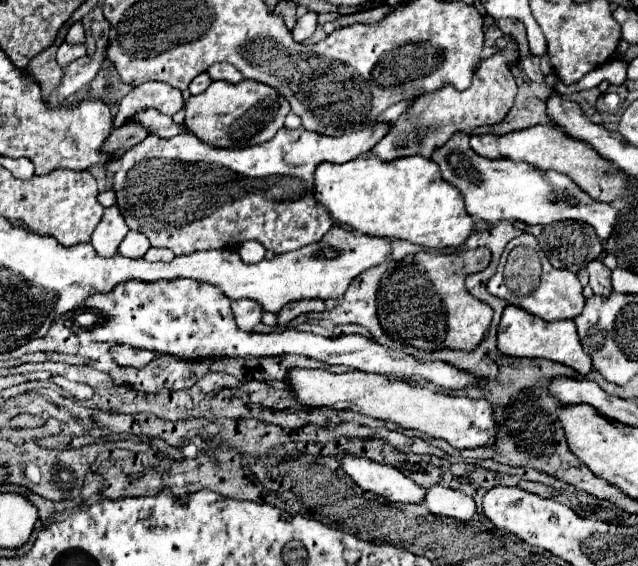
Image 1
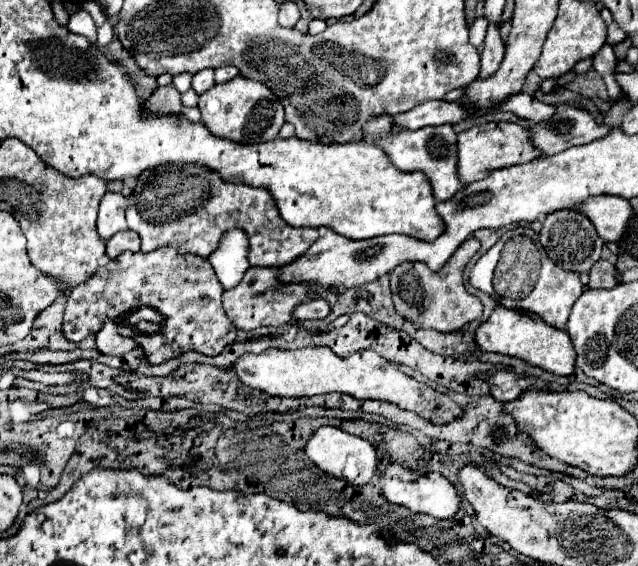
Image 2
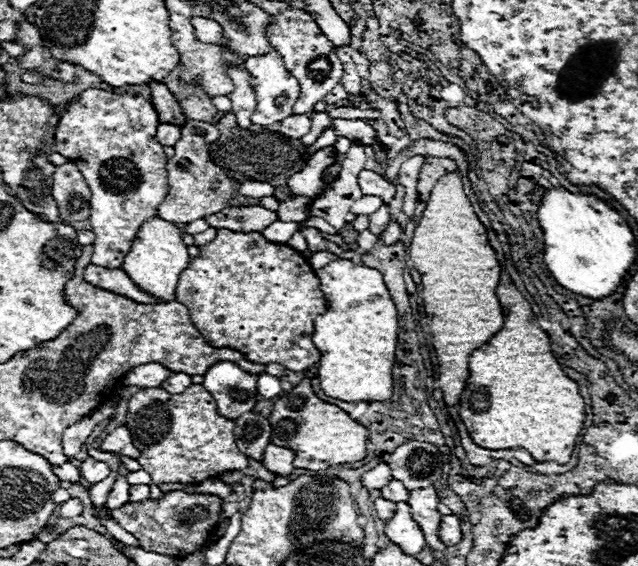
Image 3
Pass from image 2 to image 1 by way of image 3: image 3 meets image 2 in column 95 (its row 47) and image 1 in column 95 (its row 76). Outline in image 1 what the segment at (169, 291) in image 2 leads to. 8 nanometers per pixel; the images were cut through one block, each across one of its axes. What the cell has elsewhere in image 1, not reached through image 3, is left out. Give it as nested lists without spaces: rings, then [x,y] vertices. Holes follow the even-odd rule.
[[[130,280],[116,286],[112,292],[102,292],[88,298],[78,310],[64,314],[64,324],[82,340],[88,342],[118,342],[134,348],[146,348],[164,354],[176,354],[184,360],[200,358],[254,358],[254,356],[282,356],[282,354],[300,354],[326,364],[342,364],[354,370],[394,374],[416,378],[422,376],[440,388],[466,388],[474,380],[468,372],[458,372],[454,366],[444,362],[418,362],[404,352],[390,350],[376,344],[370,338],[352,334],[342,338],[324,338],[310,332],[296,332],[286,328],[284,332],[256,334],[244,332],[236,326],[230,300],[212,286],[196,280],[160,280],[154,284]]]

